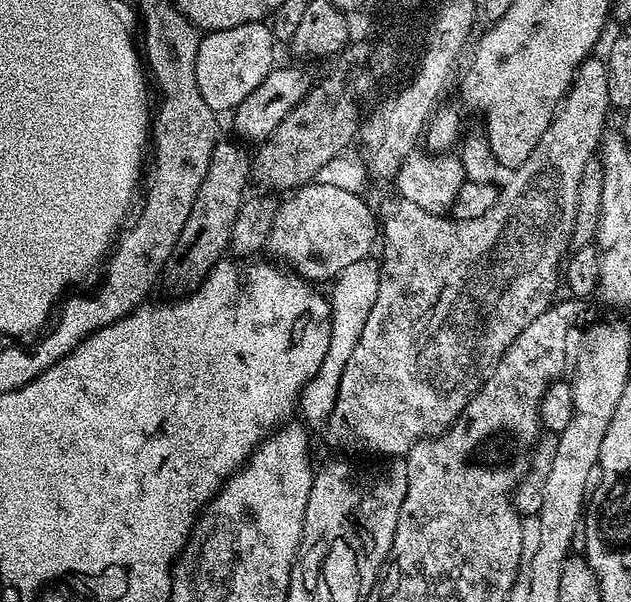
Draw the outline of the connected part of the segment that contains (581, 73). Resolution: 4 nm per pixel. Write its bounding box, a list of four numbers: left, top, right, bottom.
[325,57,612,457]

